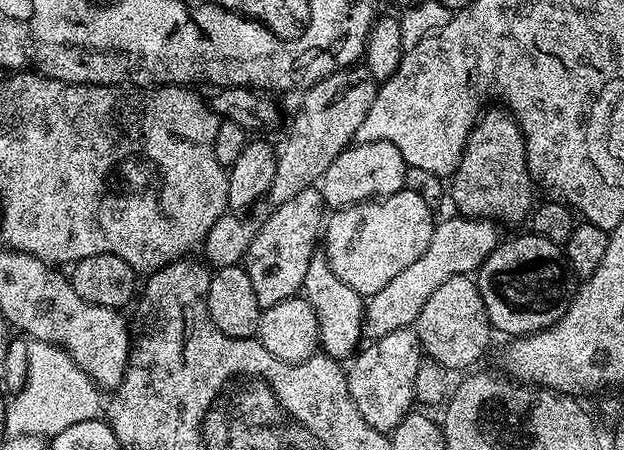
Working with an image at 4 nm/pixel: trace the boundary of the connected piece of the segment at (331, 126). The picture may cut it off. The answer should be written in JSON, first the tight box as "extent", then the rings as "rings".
{"extent":[269,67,379,206],"rings":[[[348,67],[340,69],[338,73],[331,73],[324,81],[312,85],[302,94],[303,106],[291,125],[291,134],[288,135],[287,142],[284,143],[283,149],[281,145],[278,150],[277,175],[269,194],[272,206],[289,203],[289,199],[301,195],[301,191],[318,186],[322,182],[325,171],[329,171],[329,163],[333,163],[333,159],[337,159],[337,155],[341,155],[355,141],[361,123],[365,123],[365,115],[369,115],[369,109],[373,107],[378,90],[379,85],[370,69]]]}

